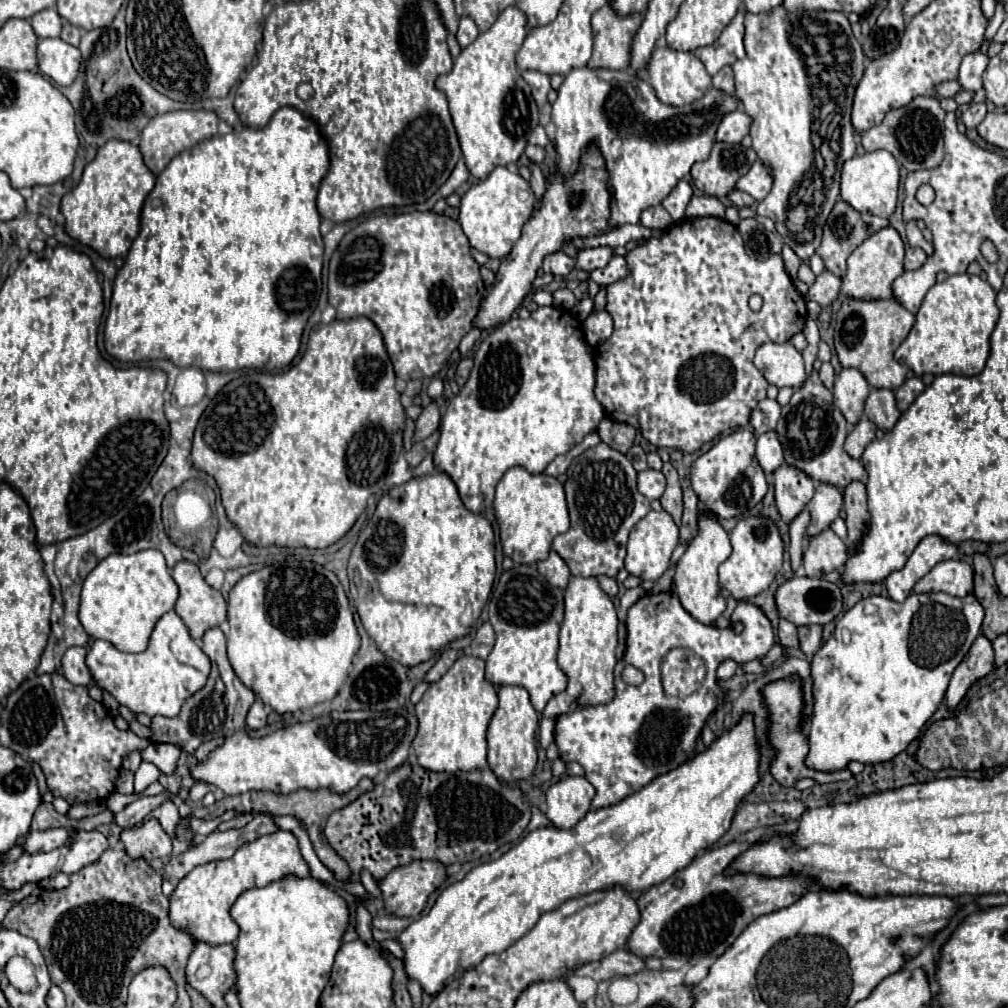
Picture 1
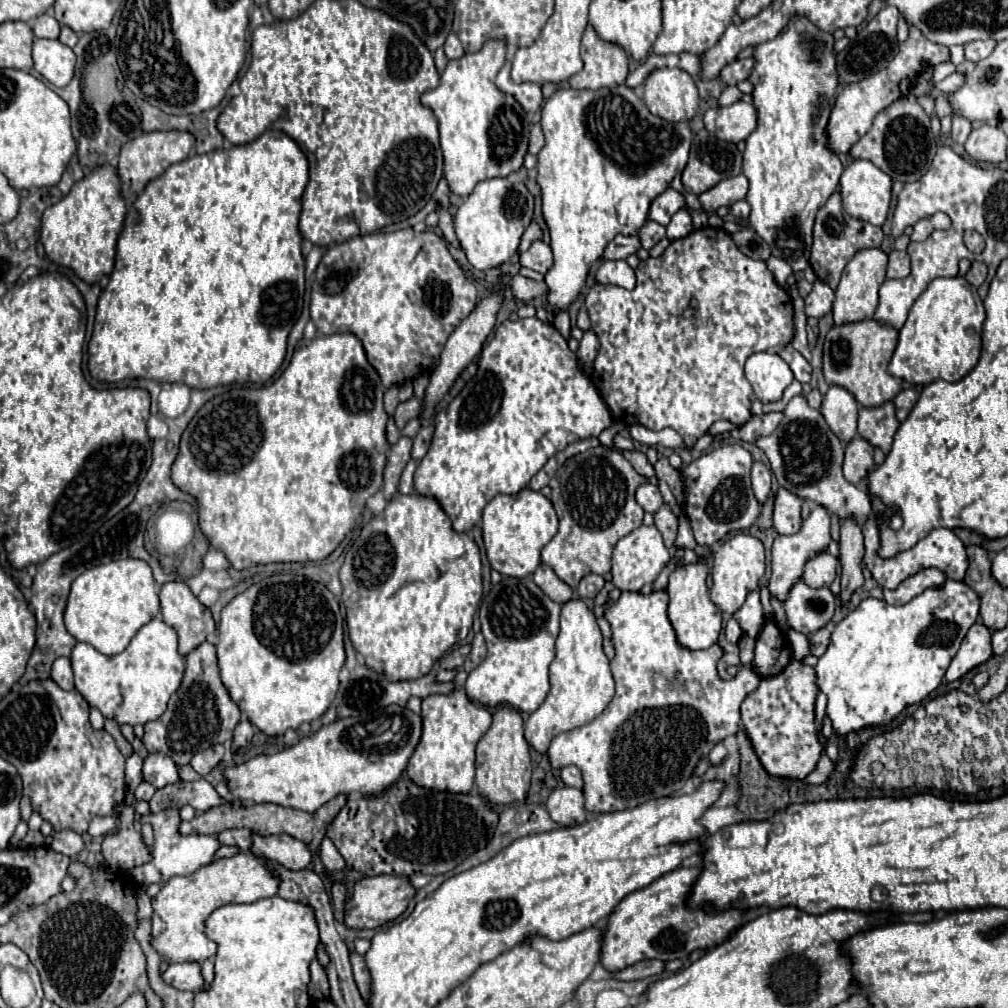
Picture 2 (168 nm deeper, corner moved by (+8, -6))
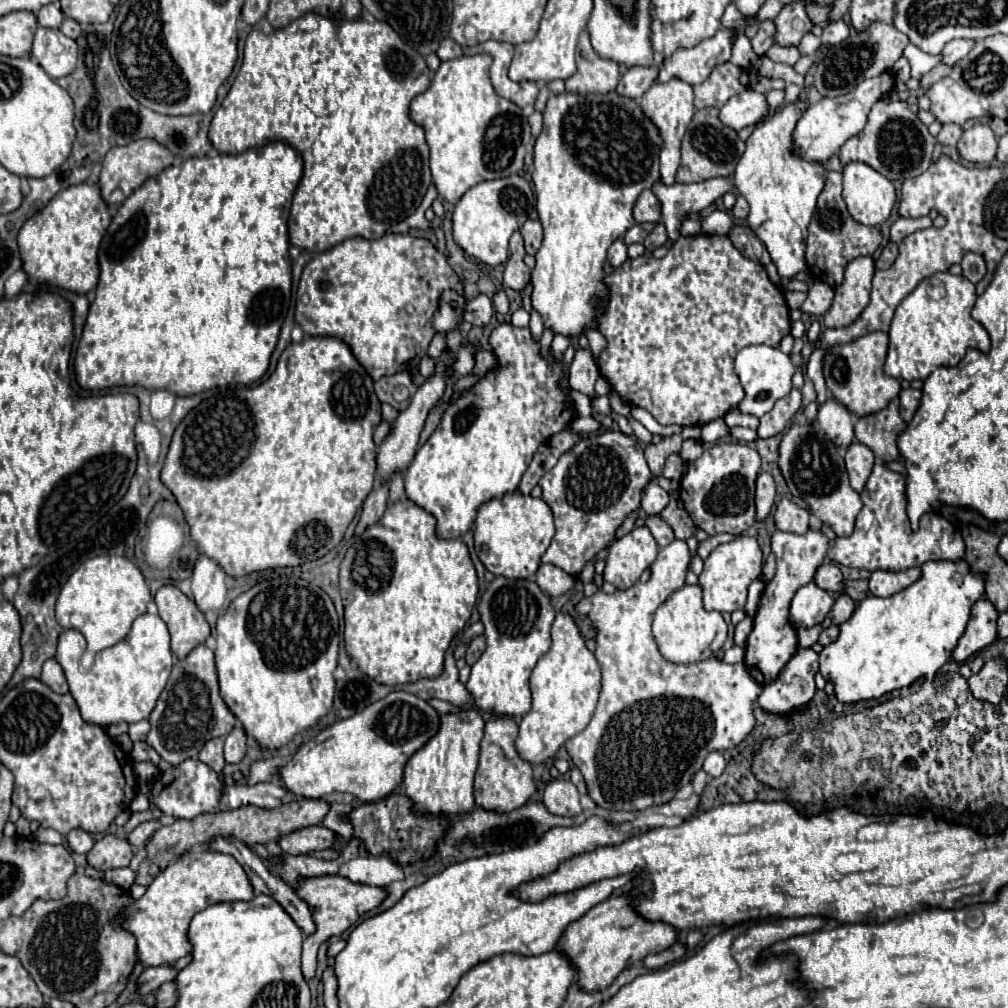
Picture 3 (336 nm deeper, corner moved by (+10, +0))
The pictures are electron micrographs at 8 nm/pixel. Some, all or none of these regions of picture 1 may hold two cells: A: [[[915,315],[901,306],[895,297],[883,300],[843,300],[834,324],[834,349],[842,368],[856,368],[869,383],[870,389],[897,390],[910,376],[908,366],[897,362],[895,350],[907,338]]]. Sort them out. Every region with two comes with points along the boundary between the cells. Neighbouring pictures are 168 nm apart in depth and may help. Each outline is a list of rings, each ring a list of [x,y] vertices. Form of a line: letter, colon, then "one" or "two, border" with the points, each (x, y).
A: one

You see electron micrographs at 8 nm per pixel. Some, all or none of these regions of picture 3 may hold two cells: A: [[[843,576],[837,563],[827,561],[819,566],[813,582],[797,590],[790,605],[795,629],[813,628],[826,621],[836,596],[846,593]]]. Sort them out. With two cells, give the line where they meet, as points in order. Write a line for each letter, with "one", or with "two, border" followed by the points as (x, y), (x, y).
A: two, border (814, 580), (821, 588), (835, 596)

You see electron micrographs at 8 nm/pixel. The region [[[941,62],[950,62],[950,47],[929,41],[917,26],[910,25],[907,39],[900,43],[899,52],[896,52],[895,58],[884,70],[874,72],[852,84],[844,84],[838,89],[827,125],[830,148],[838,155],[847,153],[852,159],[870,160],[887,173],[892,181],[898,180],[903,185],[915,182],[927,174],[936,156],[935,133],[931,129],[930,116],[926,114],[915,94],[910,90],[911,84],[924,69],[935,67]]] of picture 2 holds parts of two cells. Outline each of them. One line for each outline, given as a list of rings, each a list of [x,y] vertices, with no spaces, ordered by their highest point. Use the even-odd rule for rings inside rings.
[[[910,25],[907,39],[900,43],[899,52],[896,52],[895,58],[884,70],[874,72],[852,84],[844,84],[838,89],[827,125],[830,148],[838,155],[848,154],[852,146],[872,128],[873,121],[879,112],[910,93],[911,84],[924,69],[935,67],[941,62],[950,62],[950,47],[929,41],[917,26]]]
[[[911,92],[907,93],[905,96],[899,98],[899,100],[895,100],[895,103],[891,104],[891,106],[887,106],[887,108],[884,108],[882,112],[877,114],[872,128],[852,146],[848,155],[852,159],[870,160],[875,166],[879,166],[883,172],[887,173],[892,178],[892,181],[898,180],[903,185],[908,182],[915,182],[924,174],[927,174],[936,156],[935,133],[931,129],[930,116],[923,110],[915,94]]]

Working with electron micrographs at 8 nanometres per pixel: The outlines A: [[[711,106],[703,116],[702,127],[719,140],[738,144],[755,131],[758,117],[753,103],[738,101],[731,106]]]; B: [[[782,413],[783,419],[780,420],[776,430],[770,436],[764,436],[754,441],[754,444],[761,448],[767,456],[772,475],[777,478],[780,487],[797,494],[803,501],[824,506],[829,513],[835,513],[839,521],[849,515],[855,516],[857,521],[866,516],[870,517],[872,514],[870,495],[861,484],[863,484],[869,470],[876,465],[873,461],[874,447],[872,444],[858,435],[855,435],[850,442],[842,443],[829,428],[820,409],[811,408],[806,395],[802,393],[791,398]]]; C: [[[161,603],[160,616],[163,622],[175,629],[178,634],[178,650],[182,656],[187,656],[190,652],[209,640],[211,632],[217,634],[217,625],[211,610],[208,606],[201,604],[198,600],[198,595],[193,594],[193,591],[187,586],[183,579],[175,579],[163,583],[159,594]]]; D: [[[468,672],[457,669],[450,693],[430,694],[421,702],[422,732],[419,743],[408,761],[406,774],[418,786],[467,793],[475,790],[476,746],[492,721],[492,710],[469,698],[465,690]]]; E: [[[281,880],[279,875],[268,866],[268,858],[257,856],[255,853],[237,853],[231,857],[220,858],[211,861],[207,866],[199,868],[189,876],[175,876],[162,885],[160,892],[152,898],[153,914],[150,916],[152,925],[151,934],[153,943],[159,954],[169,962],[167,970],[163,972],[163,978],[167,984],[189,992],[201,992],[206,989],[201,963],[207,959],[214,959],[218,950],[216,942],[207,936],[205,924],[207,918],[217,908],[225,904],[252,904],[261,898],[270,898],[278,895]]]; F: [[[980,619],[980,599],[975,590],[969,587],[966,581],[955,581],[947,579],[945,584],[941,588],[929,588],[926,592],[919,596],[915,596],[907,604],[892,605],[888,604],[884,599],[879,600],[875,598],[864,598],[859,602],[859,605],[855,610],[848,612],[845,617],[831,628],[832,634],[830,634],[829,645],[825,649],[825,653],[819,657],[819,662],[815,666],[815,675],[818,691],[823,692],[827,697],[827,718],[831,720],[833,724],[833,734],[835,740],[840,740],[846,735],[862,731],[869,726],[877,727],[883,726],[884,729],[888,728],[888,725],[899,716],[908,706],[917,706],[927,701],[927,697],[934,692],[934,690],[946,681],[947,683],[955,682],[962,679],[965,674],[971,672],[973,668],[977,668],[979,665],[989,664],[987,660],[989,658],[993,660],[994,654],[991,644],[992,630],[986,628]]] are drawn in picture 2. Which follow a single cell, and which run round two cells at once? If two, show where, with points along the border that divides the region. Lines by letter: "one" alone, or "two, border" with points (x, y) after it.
A: one
B: two, border (845, 444), (843, 446), (843, 461), (841, 464), (842, 474), (852, 483), (860, 485)
C: one
D: one
E: two, border (169, 963), (188, 960), (196, 960), (200, 963)
F: two, border (979, 620), (964, 635), (945, 670), (944, 680)

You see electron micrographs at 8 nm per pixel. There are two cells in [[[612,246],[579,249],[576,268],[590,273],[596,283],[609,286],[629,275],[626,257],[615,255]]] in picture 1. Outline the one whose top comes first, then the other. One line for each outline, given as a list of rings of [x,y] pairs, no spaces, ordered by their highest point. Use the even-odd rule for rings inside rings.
[[[612,246],[579,249],[576,256],[576,268],[589,273],[596,269],[605,268],[615,257],[613,249]]]
[[[615,255],[605,268],[596,269],[590,272],[590,278],[596,283],[609,286],[629,275],[626,257]]]

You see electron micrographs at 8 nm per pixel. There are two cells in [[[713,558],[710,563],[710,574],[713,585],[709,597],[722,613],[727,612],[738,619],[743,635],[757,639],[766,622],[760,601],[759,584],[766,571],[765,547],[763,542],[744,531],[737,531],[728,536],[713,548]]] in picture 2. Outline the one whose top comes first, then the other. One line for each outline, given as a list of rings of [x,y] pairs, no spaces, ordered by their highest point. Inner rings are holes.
[[[737,531],[728,536],[713,548],[713,558],[710,563],[710,574],[713,585],[709,597],[722,613],[734,614],[745,603],[747,596],[759,590],[761,577],[766,571],[765,547],[763,542],[744,531]]]
[[[760,591],[751,592],[745,599],[743,606],[736,610],[732,617],[738,619],[743,635],[757,639],[766,622],[760,601]]]

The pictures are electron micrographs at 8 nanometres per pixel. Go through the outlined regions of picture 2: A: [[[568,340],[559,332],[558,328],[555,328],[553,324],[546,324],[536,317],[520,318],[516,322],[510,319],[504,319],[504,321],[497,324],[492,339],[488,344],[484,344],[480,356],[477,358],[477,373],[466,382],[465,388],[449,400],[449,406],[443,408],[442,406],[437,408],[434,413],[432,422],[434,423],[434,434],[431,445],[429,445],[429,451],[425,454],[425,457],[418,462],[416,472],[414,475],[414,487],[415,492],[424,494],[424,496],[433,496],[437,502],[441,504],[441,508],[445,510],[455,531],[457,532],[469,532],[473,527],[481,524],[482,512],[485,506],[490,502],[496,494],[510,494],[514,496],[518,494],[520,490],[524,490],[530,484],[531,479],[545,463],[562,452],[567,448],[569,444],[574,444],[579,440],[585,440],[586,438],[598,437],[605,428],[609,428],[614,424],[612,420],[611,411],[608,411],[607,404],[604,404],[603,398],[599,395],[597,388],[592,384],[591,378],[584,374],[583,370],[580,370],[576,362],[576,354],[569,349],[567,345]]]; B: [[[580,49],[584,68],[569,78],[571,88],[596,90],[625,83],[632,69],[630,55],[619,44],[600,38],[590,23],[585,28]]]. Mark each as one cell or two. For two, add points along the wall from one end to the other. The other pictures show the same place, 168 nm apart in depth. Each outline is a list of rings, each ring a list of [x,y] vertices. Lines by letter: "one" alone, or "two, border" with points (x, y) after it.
A: one
B: one

